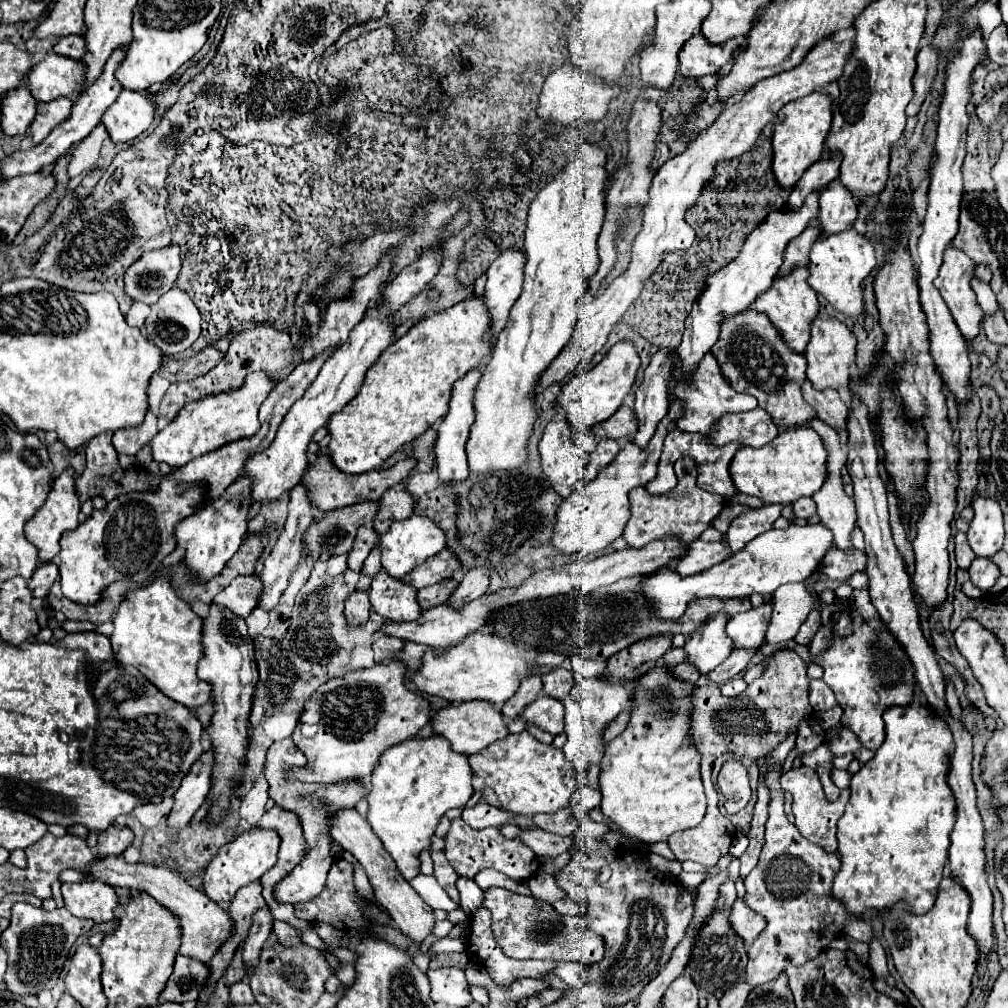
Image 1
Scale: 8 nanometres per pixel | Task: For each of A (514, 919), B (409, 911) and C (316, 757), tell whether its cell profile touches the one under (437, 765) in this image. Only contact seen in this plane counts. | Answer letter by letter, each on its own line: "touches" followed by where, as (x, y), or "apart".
A: apart
B: touches (386, 850)
C: touches (385, 750)

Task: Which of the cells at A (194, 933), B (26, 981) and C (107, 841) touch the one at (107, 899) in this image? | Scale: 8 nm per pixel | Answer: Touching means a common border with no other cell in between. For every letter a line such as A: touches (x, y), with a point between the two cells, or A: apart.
A: touches (103, 881)
B: touches (79, 917)
C: apart

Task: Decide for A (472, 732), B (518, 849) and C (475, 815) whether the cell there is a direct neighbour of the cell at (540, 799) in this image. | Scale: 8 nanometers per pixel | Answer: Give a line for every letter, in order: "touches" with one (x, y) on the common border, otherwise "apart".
A: touches (487, 746)
B: apart
C: touches (505, 808)

